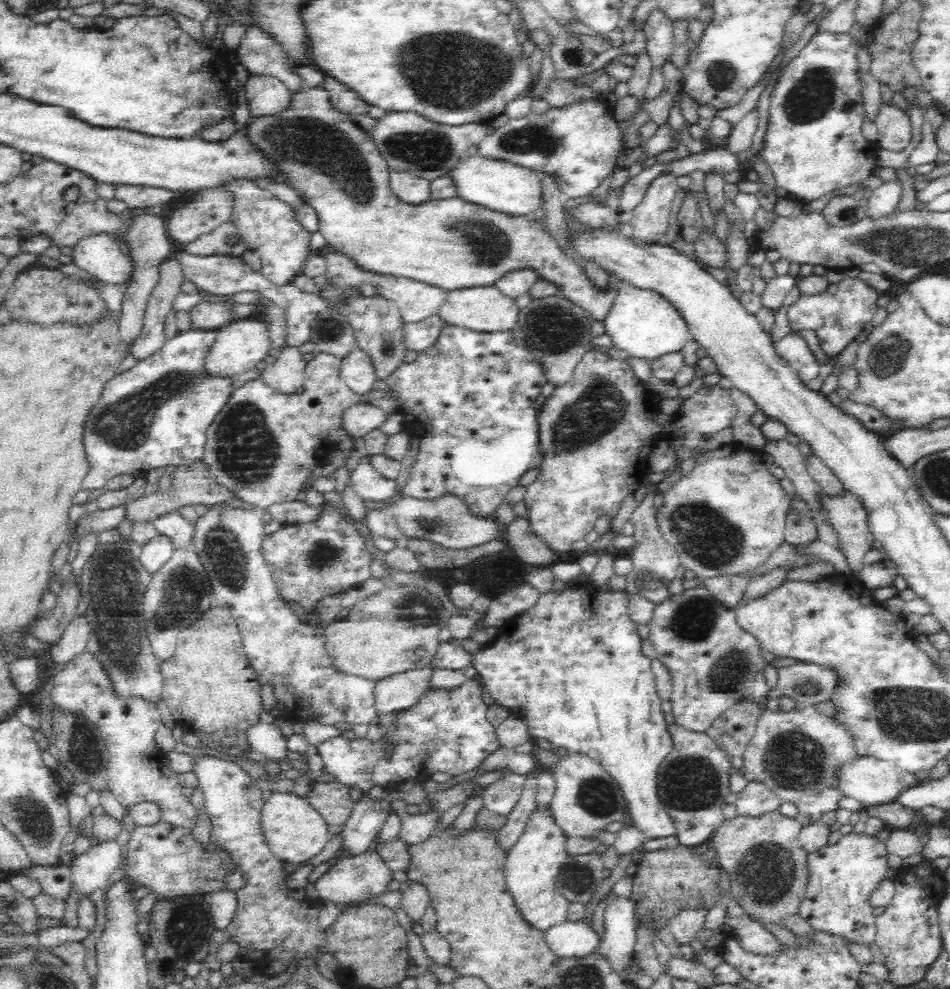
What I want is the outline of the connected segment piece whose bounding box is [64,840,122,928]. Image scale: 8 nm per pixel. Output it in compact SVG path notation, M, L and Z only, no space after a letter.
M94 841L91 847L76 855L72 860L71 865L71 892L70 898L68 898L68 904L65 905L65 926L72 926L72 928L78 928L78 915L77 915L77 896L86 895L94 896L95 888L104 888L106 879L112 874L122 861L122 851L118 841Z

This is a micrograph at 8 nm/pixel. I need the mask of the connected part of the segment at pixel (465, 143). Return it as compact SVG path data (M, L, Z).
M390 112L376 119L376 126L367 133L375 142L390 171L406 171L426 178L429 182L445 176L467 154L470 146L476 146L487 134L487 127L472 122L464 126L438 125L416 112Z

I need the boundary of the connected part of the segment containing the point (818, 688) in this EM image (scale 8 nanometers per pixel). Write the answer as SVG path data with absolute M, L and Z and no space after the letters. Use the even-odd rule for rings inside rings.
M804 662L778 666L776 674L775 690L803 706L829 700L838 681L834 672Z

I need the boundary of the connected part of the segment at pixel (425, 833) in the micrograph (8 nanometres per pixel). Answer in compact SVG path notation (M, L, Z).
M396 804L396 810L398 810L398 815L402 816L401 829L398 836L408 845L428 840L434 834L434 830L438 829L439 820L443 814L443 812L430 810L425 814L412 816L402 810L402 804Z

